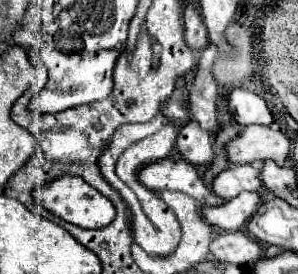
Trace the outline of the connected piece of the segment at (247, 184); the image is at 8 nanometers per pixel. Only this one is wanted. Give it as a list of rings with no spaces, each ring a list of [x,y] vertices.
[[[245,164],[245,166],[229,166],[227,170],[219,172],[213,180],[213,192],[223,198],[223,200],[231,200],[237,194],[249,190],[249,192],[259,192],[263,186],[259,182],[259,170]]]

